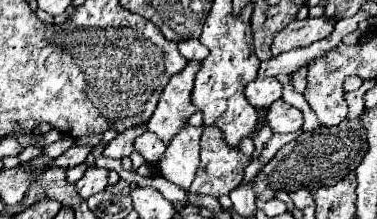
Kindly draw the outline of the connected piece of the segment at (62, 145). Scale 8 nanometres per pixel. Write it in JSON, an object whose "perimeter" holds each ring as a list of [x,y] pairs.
{"perimeter":[[[64,135],[52,145],[43,147],[43,150],[45,154],[48,155],[50,158],[57,158],[60,156],[60,154],[66,152],[66,150],[68,150],[68,148],[73,145],[74,142],[72,137]]]}

